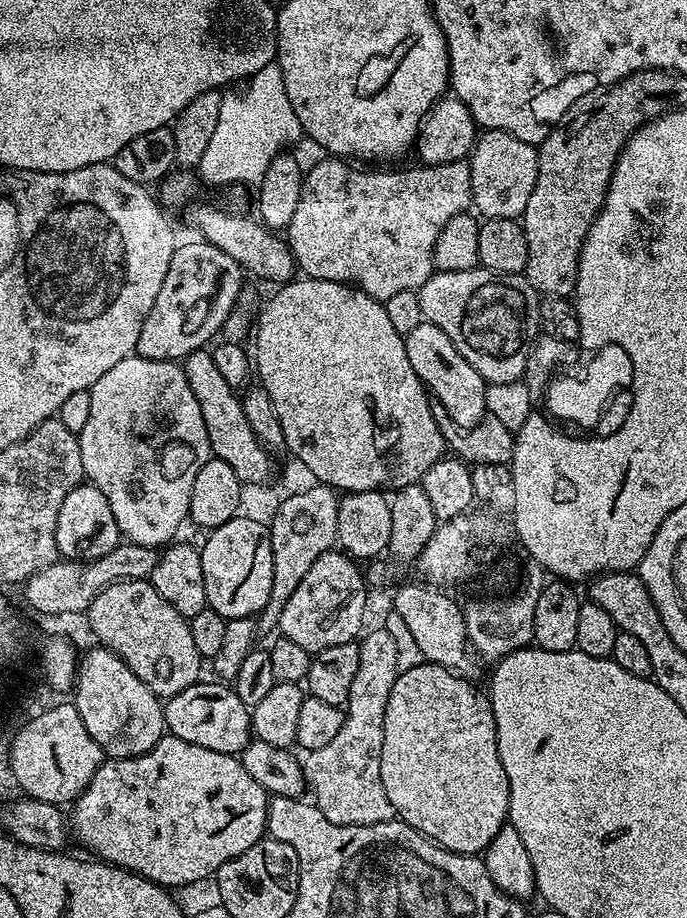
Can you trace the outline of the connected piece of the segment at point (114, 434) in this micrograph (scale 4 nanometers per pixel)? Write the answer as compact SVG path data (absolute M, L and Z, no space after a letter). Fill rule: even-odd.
M133 354L106 370L94 382L89 396L90 416L79 434L85 477L106 494L106 502L110 502L121 537L127 543L154 549L159 549L160 544L171 545L177 539L176 531L189 519L194 478L212 456L202 406L190 388L188 376L175 360L151 360Z

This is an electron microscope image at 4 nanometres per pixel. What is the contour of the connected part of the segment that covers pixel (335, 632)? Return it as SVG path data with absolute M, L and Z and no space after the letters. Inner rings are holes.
M343 550L322 554L318 562L310 566L310 574L302 578L298 590L290 594L290 602L286 602L286 610L282 610L279 635L313 654L356 640L365 627L364 611L368 608L370 591L365 573L356 564L359 563Z

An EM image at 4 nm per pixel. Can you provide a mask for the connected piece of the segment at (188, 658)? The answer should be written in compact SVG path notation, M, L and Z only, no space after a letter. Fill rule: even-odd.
M151 579L147 580L119 580L117 584L111 584L94 602L88 607L86 613L88 624L92 627L92 632L97 636L99 643L103 647L110 649L114 654L118 654L132 670L150 686L154 695L167 698L186 690L191 684L197 683L201 679L200 663L202 657L196 648L196 639L192 633L191 623L158 590L154 590Z

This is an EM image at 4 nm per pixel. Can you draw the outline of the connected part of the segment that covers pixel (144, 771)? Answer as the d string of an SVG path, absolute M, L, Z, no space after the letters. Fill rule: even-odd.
M166 734L151 752L141 756L131 756L129 760L105 759L104 763L94 774L90 786L71 805L70 828L76 836L89 848L89 853L95 854L99 859L116 865L117 868L127 868L129 872L136 872L147 880L152 880L169 890L177 890L183 884L196 884L215 874L230 858L250 850L265 835L268 826L268 801L270 794L241 766L239 759L231 752L206 750L206 746L194 746L190 742L182 742L182 738Z

